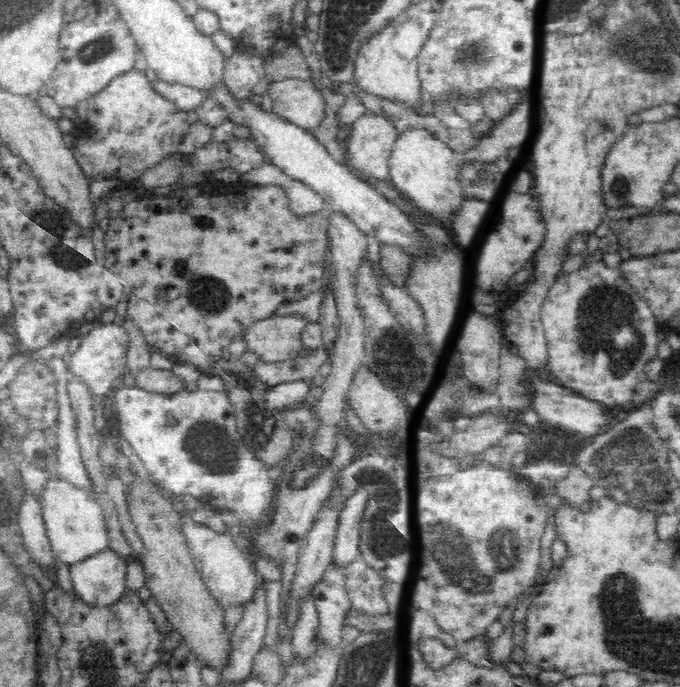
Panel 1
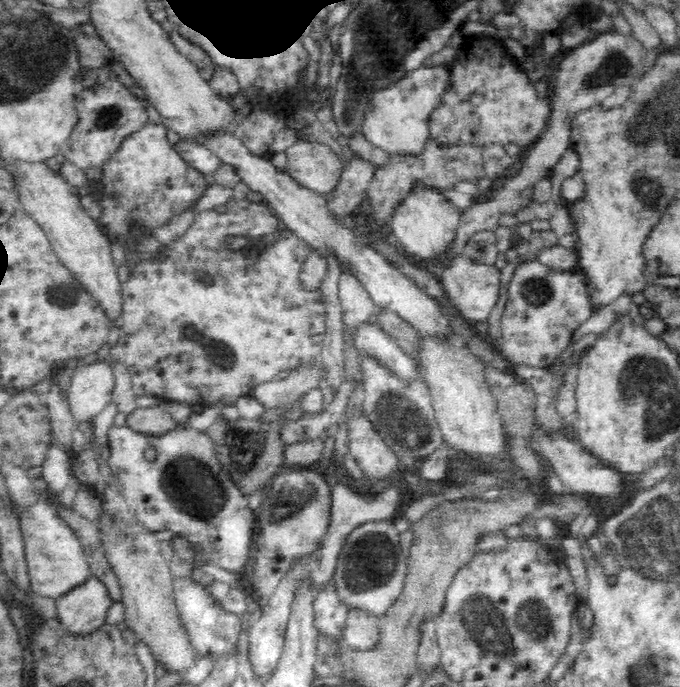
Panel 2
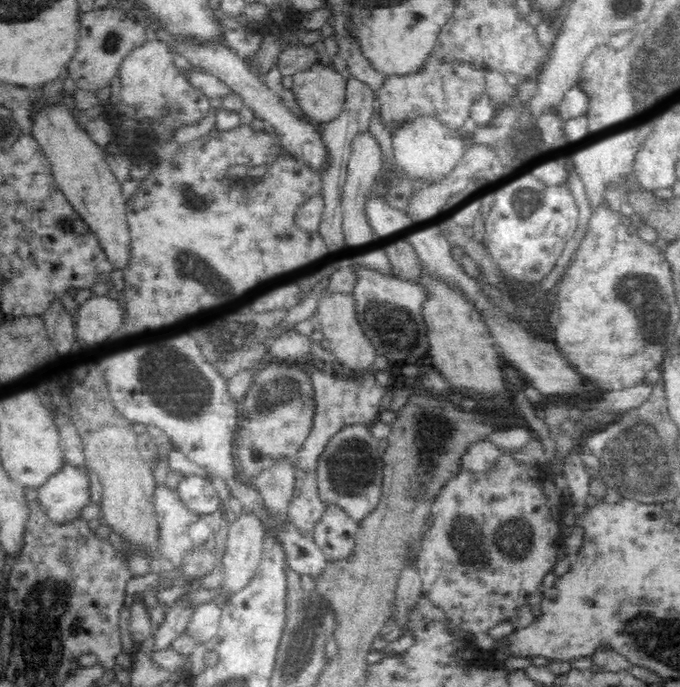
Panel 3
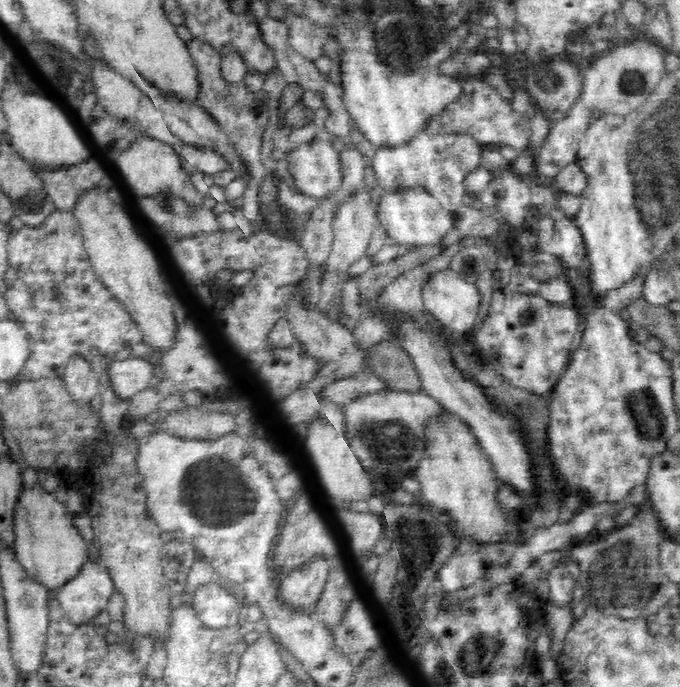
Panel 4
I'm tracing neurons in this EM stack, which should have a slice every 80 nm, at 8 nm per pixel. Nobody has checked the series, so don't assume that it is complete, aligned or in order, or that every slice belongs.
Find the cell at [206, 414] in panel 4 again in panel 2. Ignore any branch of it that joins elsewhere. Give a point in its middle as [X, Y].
[153, 422]

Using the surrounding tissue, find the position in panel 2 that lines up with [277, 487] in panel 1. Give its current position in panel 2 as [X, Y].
[253, 525]

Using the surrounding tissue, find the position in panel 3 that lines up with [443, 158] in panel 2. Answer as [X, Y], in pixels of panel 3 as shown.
[446, 92]

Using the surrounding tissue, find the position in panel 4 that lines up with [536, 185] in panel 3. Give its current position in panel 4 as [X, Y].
[538, 300]

